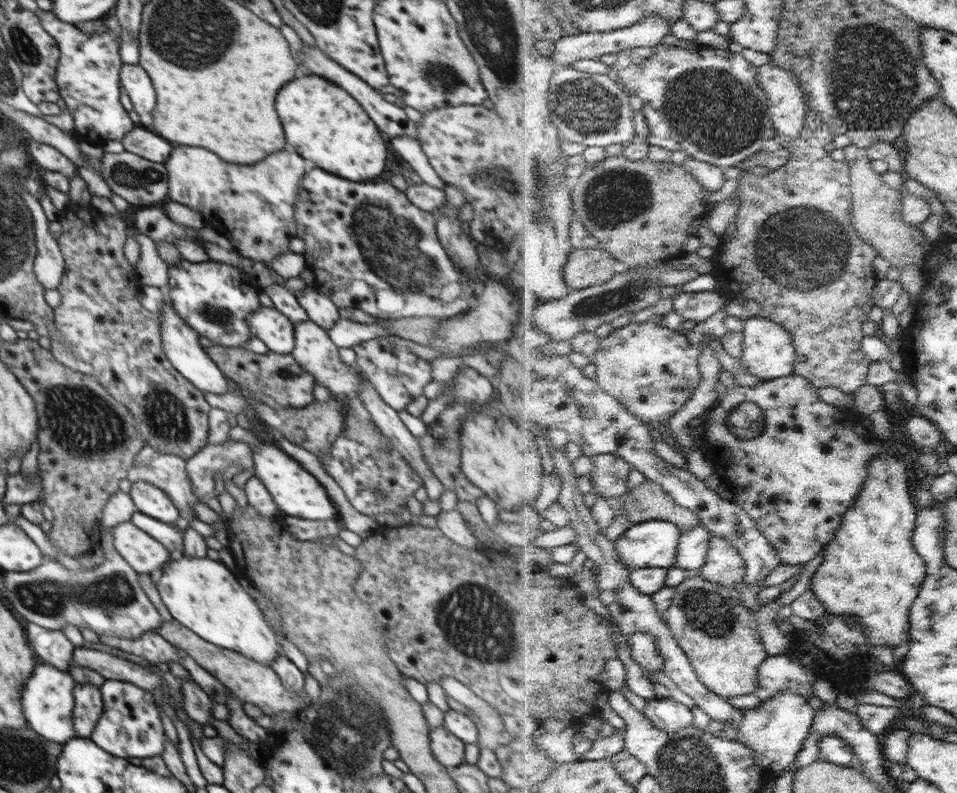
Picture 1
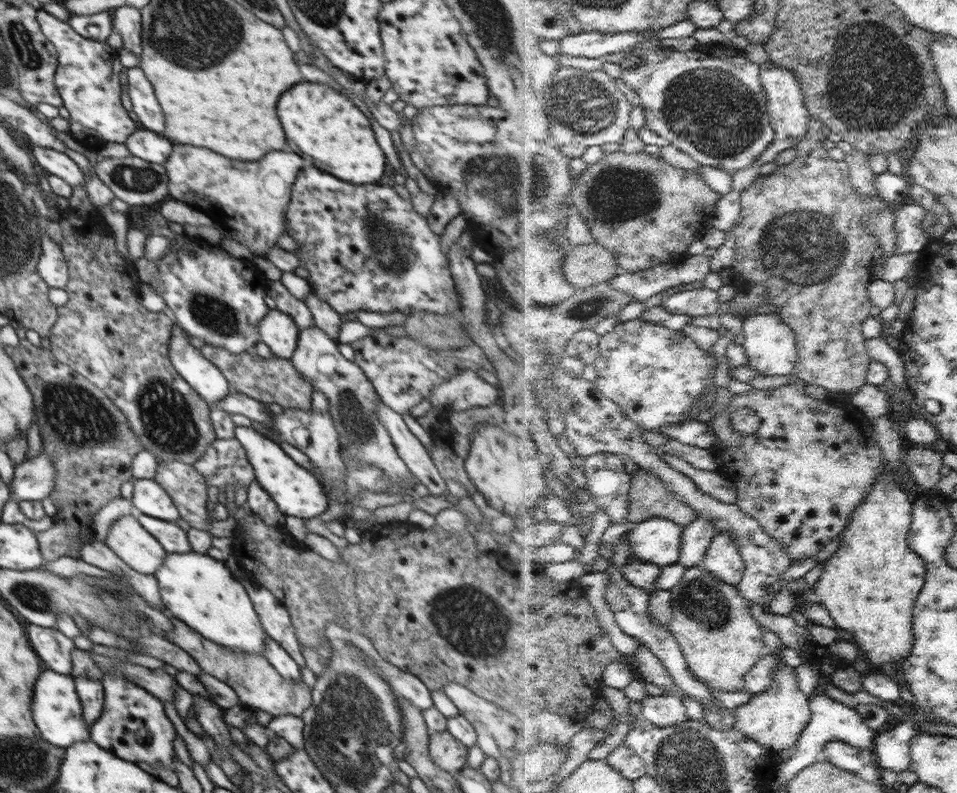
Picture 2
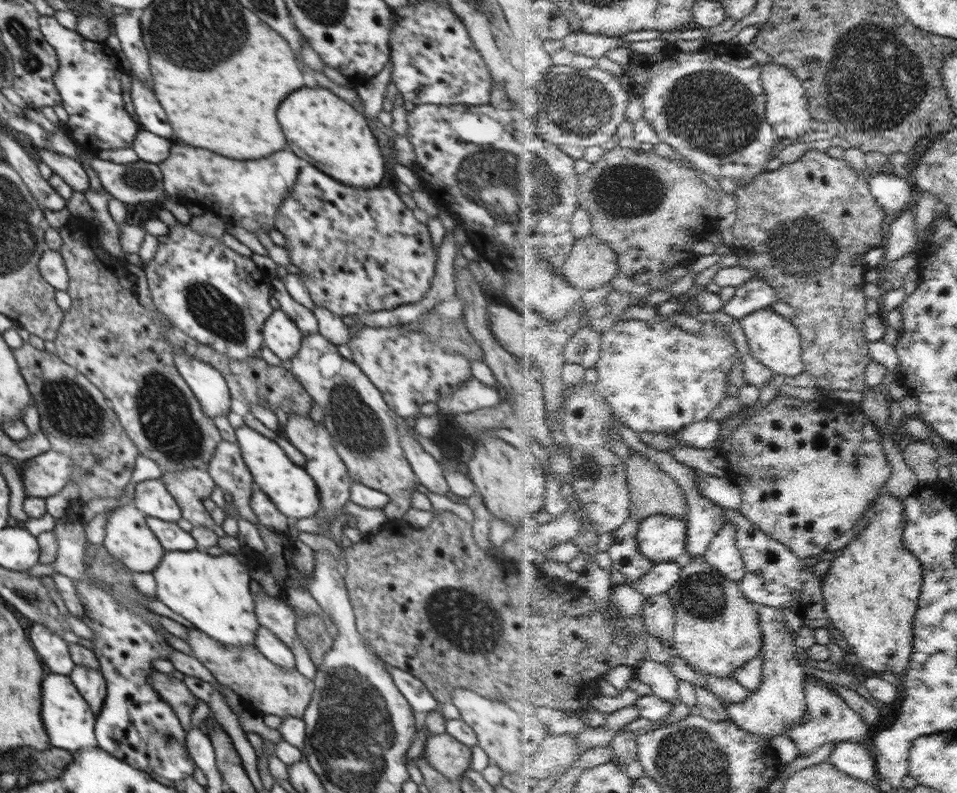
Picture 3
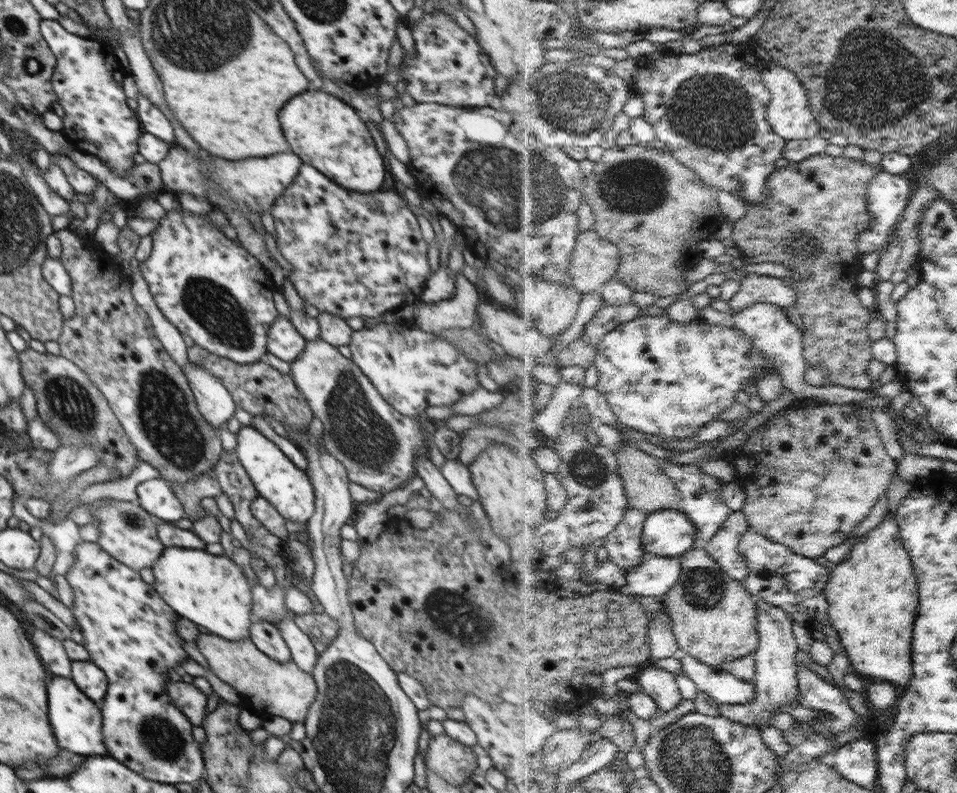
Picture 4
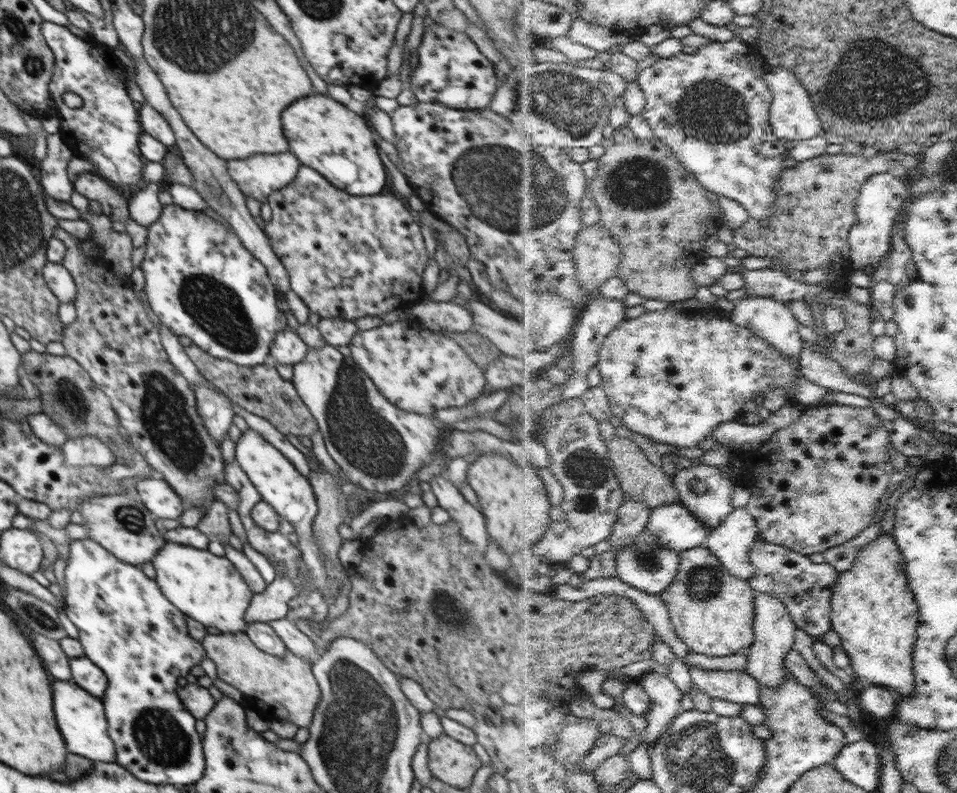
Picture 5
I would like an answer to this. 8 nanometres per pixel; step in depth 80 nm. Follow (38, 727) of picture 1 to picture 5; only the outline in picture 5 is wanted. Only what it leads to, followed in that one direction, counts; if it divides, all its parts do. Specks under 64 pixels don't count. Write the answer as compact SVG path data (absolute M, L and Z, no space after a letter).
M52 679L52 690L54 690L54 714L63 739L66 740L67 752L78 754L94 763L116 763L116 745L108 732L102 699L92 696L72 680Z

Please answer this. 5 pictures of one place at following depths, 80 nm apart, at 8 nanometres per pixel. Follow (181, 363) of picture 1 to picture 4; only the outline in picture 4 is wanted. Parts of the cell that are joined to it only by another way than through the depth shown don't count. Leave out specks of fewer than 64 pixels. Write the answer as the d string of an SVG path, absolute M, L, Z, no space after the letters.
M190 362L181 369L188 379L200 414L218 432L235 414L237 404L228 389L210 371Z

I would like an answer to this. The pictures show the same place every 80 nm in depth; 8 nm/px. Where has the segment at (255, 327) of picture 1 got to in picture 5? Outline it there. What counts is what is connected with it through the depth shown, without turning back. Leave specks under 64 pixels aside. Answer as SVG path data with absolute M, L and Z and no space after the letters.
M288 326L276 333L276 339L269 351L269 362L273 365L296 365L308 353L307 344Z

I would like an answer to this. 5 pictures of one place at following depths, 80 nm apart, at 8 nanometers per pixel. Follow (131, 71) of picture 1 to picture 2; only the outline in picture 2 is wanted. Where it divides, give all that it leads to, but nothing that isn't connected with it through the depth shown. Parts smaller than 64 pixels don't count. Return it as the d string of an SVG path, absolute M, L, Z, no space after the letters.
M140 67L124 70L128 75L128 94L133 111L137 114L141 126L152 132L164 132L164 114L158 100L154 98L152 84L148 82Z

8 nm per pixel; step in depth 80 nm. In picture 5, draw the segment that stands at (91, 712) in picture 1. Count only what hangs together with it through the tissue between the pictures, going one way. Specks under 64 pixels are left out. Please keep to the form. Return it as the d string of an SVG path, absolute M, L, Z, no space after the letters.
M86 656L69 659L69 665L71 680L92 696L102 698L108 686L104 671Z

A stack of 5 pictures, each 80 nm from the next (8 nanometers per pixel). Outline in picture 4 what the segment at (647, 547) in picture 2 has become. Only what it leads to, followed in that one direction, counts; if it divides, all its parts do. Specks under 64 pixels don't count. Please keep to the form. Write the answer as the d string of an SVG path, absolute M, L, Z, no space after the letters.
M680 509L661 510L649 515L643 534L644 548L660 556L684 557L695 548L699 528Z

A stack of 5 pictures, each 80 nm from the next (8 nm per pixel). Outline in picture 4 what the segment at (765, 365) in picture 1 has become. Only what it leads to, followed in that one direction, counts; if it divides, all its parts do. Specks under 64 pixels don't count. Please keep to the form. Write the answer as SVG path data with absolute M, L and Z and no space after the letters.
M758 302L752 307L746 308L742 314L734 316L736 327L748 334L755 342L756 350L762 352L770 362L778 366L778 372L782 376L784 386L789 386L797 396L797 401L817 407L823 406L829 409L833 405L845 405L856 403L856 401L865 402L872 394L870 391L850 388L844 385L825 385L814 386L807 381L808 363L805 355L805 335L786 314L786 310L781 305L766 304Z

